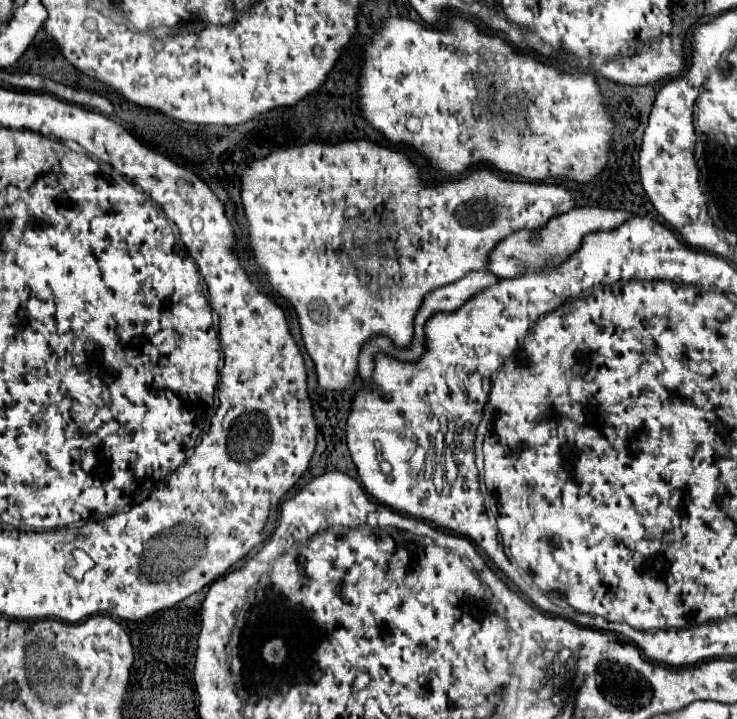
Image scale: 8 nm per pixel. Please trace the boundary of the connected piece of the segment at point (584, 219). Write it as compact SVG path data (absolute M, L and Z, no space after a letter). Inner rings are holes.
M572 208L566 214L554 216L548 220L540 232L514 232L512 236L500 240L500 244L490 252L488 258L488 270L494 272L500 278L512 278L520 276L526 268L540 268L540 266L554 266L564 262L576 248L582 244L582 238L590 232L598 230L610 230L626 222L632 214L622 212L622 210L604 210L604 208Z

